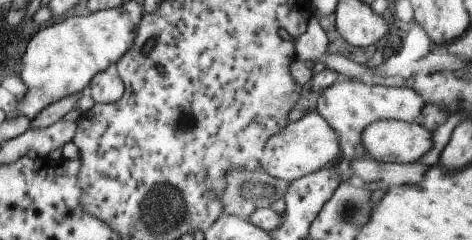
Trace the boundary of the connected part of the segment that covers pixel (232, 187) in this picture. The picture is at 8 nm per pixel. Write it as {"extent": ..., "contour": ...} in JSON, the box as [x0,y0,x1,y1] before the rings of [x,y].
{"extent":[222,169,290,219],"contour":[[[241,169],[228,171],[228,175],[226,175],[226,191],[222,195],[223,213],[240,219],[247,219],[259,207],[270,208],[273,201],[282,199],[290,184],[290,181],[280,181],[279,178],[273,178],[271,174],[262,169],[256,172]]]}

